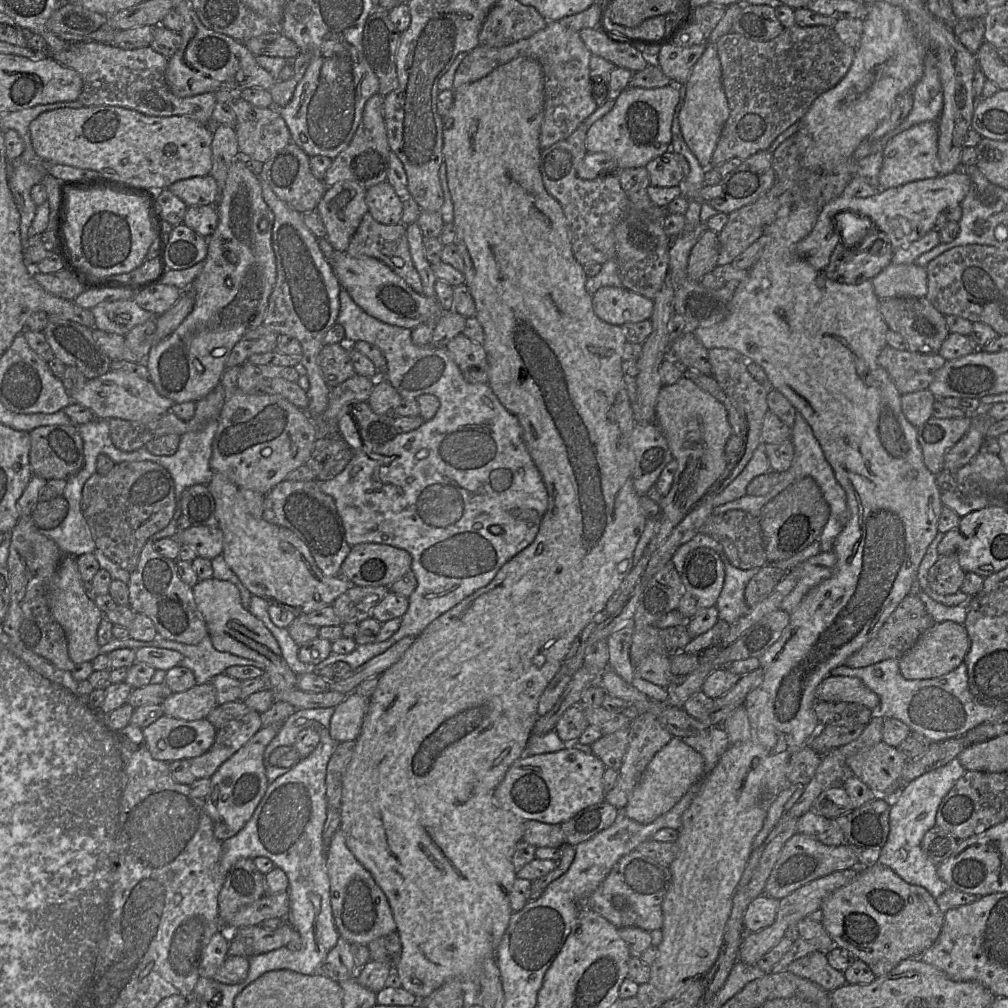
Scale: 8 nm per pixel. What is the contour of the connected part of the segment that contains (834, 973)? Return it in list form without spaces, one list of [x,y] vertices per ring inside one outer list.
[[[814,951],[793,961],[786,970],[817,983],[828,992],[847,983],[844,974],[833,968],[829,964],[826,954],[820,951]]]

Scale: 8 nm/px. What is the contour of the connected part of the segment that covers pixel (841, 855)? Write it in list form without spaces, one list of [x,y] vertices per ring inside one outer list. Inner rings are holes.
[[[797,832],[784,844],[767,879],[764,894],[780,900],[817,878],[858,866],[858,858],[851,845],[844,843],[828,846],[811,836]]]

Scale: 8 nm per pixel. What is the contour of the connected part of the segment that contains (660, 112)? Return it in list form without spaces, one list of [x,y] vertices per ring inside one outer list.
[[[680,83],[658,88],[639,88],[628,86],[615,100],[613,108],[602,118],[594,122],[586,133],[588,152],[605,152],[617,162],[618,170],[645,167],[651,160],[670,150],[672,141],[672,121],[679,102]]]

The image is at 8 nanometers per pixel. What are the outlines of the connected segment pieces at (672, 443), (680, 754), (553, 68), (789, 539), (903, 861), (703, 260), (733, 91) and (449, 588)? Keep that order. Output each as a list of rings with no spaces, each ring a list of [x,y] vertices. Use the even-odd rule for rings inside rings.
[[[682,376],[676,383],[661,387],[656,402],[655,423],[664,434],[672,457],[678,462],[678,467],[670,491],[659,503],[657,532],[650,540],[642,557],[634,563],[619,588],[608,600],[603,611],[609,616],[618,612],[627,603],[634,591],[635,583],[639,581],[652,554],[722,475],[728,464],[725,445],[731,435],[731,426],[727,411],[719,401],[693,381]]]
[[[672,737],[645,768],[623,811],[628,818],[649,824],[668,812],[705,774],[702,755],[686,745],[682,738]]]
[[[548,21],[547,26],[529,38],[495,48],[477,46],[467,53],[459,65],[453,81],[455,90],[478,81],[497,67],[519,57],[537,60],[544,73],[544,116],[540,129],[541,150],[568,138],[598,107],[592,95],[589,62],[592,54],[579,35],[579,31]]]
[[[811,477],[795,481],[776,495],[762,508],[758,517],[767,564],[787,560],[818,540],[829,516],[829,505]]]
[[[955,758],[945,766],[923,774],[904,785],[891,800],[889,834],[880,850],[878,863],[888,866],[909,884],[925,888],[933,898],[939,897],[949,885],[937,874],[937,865],[924,854],[921,842],[924,835],[936,825],[936,813],[943,798],[966,770]]]
[[[707,228],[690,252],[687,265],[689,278],[700,281],[704,274],[717,266],[718,256],[718,233]]]
[[[797,24],[784,28],[779,36],[769,41],[755,41],[730,32],[720,37],[715,46],[721,62],[722,84],[730,114],[713,152],[710,167],[732,158],[745,160],[768,150],[778,135],[804,116],[817,97],[842,80],[851,67],[856,51],[838,37],[833,27]]]
[[[343,287],[339,293],[339,302],[340,310],[336,323],[344,327],[345,340],[349,343],[365,341],[381,350],[386,359],[386,372],[383,377],[397,390],[402,399],[416,399],[422,394],[432,394],[439,399],[440,405],[435,416],[425,421],[417,429],[398,434],[393,439],[381,445],[374,447],[367,447],[364,445],[363,448],[355,451],[352,459],[341,473],[331,480],[319,482],[321,491],[332,497],[335,502],[337,511],[342,520],[347,543],[351,547],[362,543],[386,544],[407,551],[412,557],[411,570],[416,577],[417,587],[409,597],[408,609],[401,617],[399,629],[388,640],[358,645],[356,649],[348,654],[331,653],[324,661],[314,665],[312,672],[318,674],[324,667],[339,661],[349,664],[353,670],[357,669],[372,658],[385,652],[402,638],[406,636],[418,636],[429,624],[442,614],[472,595],[478,589],[488,585],[507,561],[530,545],[537,535],[540,522],[548,507],[546,486],[525,446],[518,419],[501,404],[489,384],[467,382],[446,348],[435,348],[429,344],[424,346],[415,345],[411,338],[411,329],[390,325],[368,315],[354,302],[350,294]]]

